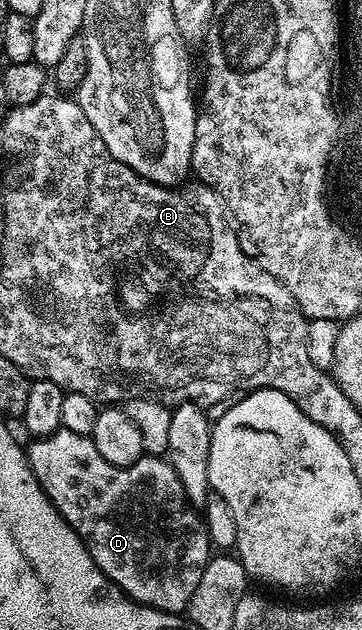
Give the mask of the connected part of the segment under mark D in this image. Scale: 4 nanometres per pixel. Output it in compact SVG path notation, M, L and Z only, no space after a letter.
M64 428L55 431L54 434L34 437L32 441L33 443L28 443L27 446L29 467L35 472L45 495L52 500L53 507L69 521L71 529L79 537L84 538L85 547L88 548L89 555L95 560L97 567L120 588L122 594L132 598L133 601L140 602L143 606L154 606L156 610L165 610L169 614L184 611L195 592L195 587L199 584L199 576L203 576L203 568L209 563L211 543L204 517L199 513L198 508L196 510L189 503L189 494L185 491L188 490L186 483L181 482L175 468L161 456L142 456L139 461L132 462L129 466L116 466L103 460L103 456L99 456L99 448L95 448L90 435L76 434Z

